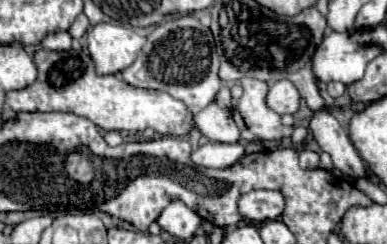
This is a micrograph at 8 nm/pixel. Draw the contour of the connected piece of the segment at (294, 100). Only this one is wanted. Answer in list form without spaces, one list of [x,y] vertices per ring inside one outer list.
[[[277,81],[269,89],[267,105],[279,115],[297,113],[299,105],[301,105],[301,95],[297,93],[297,87],[291,81]]]

